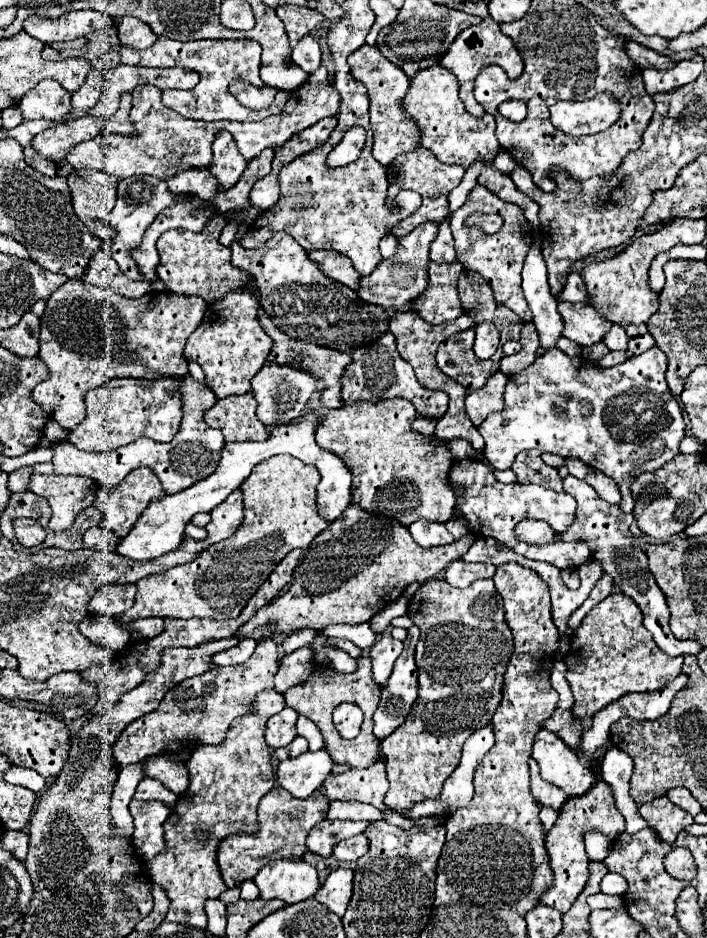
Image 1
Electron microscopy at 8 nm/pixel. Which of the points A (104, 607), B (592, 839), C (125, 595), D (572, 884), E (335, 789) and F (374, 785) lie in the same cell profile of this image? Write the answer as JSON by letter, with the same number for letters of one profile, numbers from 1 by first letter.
{"A":1,"B":2,"C":1,"D":3,"E":4,"F":4}

